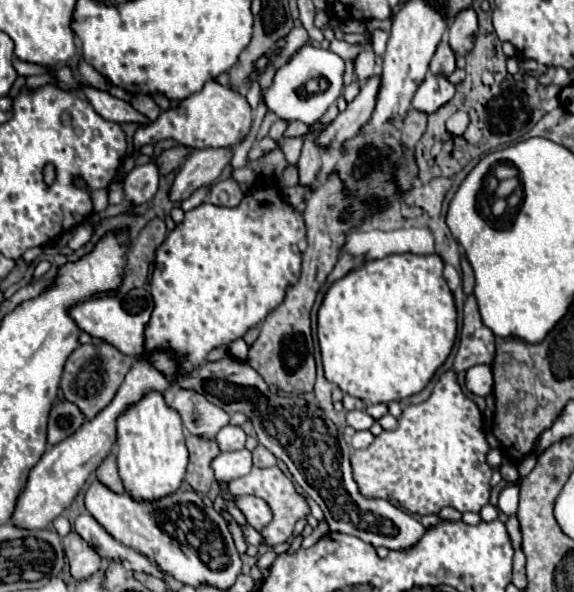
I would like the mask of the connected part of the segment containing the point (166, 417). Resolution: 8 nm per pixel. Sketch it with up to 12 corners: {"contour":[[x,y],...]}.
{"contour":[[150,392],[118,418],[132,500],[174,494],[188,450],[176,410]]}

